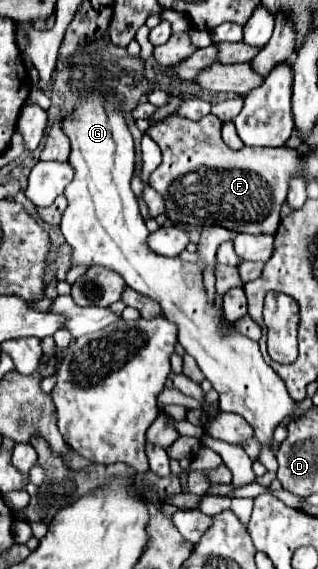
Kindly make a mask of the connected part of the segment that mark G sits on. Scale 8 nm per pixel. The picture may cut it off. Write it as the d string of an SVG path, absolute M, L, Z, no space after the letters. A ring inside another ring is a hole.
M93 86L91 90L81 92L79 104L77 104L75 110L73 110L73 120L65 120L65 122L63 122L63 128L65 128L65 134L67 134L69 140L71 140L69 164L73 164L73 168L75 168L75 178L73 178L71 184L65 188L65 196L67 196L67 202L69 202L69 204L67 204L65 216L63 216L63 220L61 220L61 234L65 236L67 244L71 246L71 262L73 262L73 266L81 266L81 264L83 264L83 266L89 266L89 268L91 268L91 266L105 266L105 268L117 272L117 274L127 282L129 288L133 288L133 290L137 290L137 292L141 292L141 294L145 294L145 296L149 296L149 298L155 298L155 300L161 304L163 312L179 326L179 344L187 350L187 354L191 354L191 356L195 358L195 362L197 362L197 366L201 368L203 376L205 376L205 378L213 384L213 388L219 392L219 398L221 398L219 406L221 406L221 410L223 410L223 412L239 414L239 416L243 416L243 418L253 426L255 438L257 438L257 442L261 444L261 450L259 450L259 458L257 458L257 460L259 460L269 472L277 472L278 463L272 451L273 432L275 432L277 426L281 426L287 418L291 418L291 416L295 414L295 410L299 408L299 402L295 402L295 400L289 396L285 382L283 382L283 380L277 376L277 372L263 360L263 356L261 356L261 352L259 352L259 344L253 342L253 340L249 340L249 338L245 338L245 336L241 336L241 334L237 334L237 332L233 330L231 324L227 324L223 318L217 318L217 308L215 308L215 306L207 306L207 296L205 296L205 288L203 288L203 278L201 278L201 270L197 268L197 264L183 262L183 260L179 260L179 258L157 256L157 254L149 252L149 248L145 248L145 236L149 234L149 230L147 230L147 226L145 226L145 222L143 222L143 218L141 218L141 214L139 214L139 204L137 204L137 198L135 198L135 194L133 194L133 190L131 190L131 178L133 178L133 166L135 166L135 148L133 148L133 138L131 138L131 134L129 134L129 128L127 128L127 124L125 124L125 116L119 112L119 98L117 98L117 94L113 94L113 92L109 92L109 90L101 90L101 88L97 88L97 86ZM221 324L227 324L227 326L229 326L229 334L227 334L227 336L219 336L219 326L221 326Z

